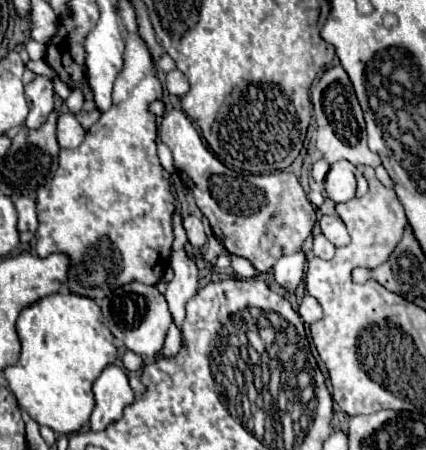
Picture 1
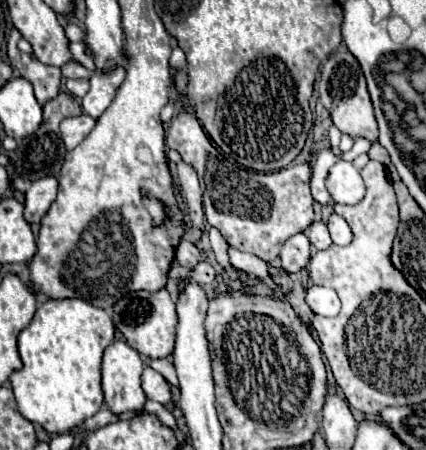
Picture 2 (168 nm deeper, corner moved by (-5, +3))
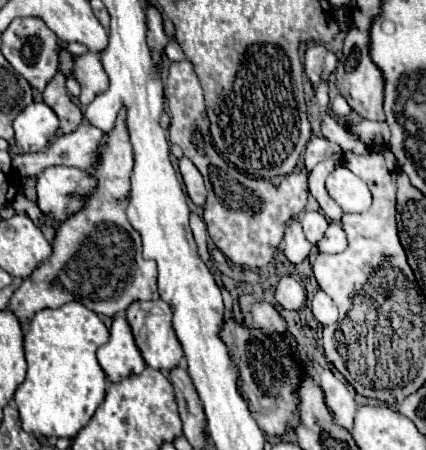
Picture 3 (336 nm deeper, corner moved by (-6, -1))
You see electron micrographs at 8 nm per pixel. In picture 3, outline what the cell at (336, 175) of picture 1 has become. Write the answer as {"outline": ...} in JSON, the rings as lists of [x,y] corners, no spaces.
{"outline":[[[337,166],[327,176],[327,192],[343,212],[365,212],[371,206],[371,192],[367,184],[343,166]]]}

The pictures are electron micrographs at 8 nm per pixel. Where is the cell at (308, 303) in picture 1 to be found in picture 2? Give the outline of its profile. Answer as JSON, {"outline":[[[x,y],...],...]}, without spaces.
{"outline":[[[310,286],[306,290],[306,304],[320,316],[336,316],[340,312],[338,294],[326,286]]]}

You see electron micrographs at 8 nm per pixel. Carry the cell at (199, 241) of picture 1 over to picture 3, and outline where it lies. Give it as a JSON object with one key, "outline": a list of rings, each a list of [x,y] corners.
{"outline":[[[183,156],[183,158],[179,158],[179,172],[183,176],[183,182],[185,182],[185,188],[187,188],[189,198],[197,206],[203,206],[205,204],[205,198],[207,198],[207,190],[205,190],[203,178],[201,178],[199,170],[195,168],[195,164],[189,158]]]}

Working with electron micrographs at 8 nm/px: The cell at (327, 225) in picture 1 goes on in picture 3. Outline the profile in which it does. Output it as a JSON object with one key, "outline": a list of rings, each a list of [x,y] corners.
{"outline":[[[331,222],[327,232],[323,234],[323,238],[315,244],[319,254],[339,254],[343,252],[343,248],[347,248],[347,238],[343,228],[337,222]]]}

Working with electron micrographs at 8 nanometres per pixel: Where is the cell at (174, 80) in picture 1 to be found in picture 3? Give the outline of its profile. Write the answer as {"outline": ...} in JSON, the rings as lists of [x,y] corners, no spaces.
{"outline":[[[169,38],[167,46],[165,46],[165,54],[167,54],[167,58],[169,58],[171,62],[175,62],[175,60],[183,60],[183,58],[185,58],[185,56],[183,56],[183,50],[179,48],[179,44],[177,44],[175,38]]]}

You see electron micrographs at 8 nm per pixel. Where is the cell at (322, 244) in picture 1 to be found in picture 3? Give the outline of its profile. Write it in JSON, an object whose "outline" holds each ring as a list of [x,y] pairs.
{"outline":[[[305,212],[301,222],[303,222],[305,238],[311,244],[317,244],[323,238],[323,232],[327,230],[327,218],[321,212]]]}

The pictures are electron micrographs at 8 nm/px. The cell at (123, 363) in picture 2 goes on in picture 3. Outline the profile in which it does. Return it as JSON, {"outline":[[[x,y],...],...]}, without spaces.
{"outline":[[[117,314],[111,324],[111,338],[97,350],[99,364],[109,380],[121,380],[123,376],[139,374],[145,368],[145,360],[135,344],[131,326],[125,314]]]}

